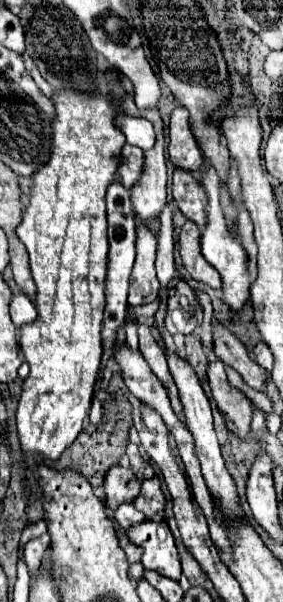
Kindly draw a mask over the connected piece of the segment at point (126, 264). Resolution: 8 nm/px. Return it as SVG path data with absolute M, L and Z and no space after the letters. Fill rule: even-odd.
M114 181L108 185L106 209L108 209L110 251L108 251L108 273L106 273L106 285L104 285L104 293L106 293L104 329L116 331L126 321L126 311L128 311L126 297L128 297L128 283L130 283L130 273L134 265L134 241L136 241L136 221L134 221L132 201L130 201L130 191L120 181Z

